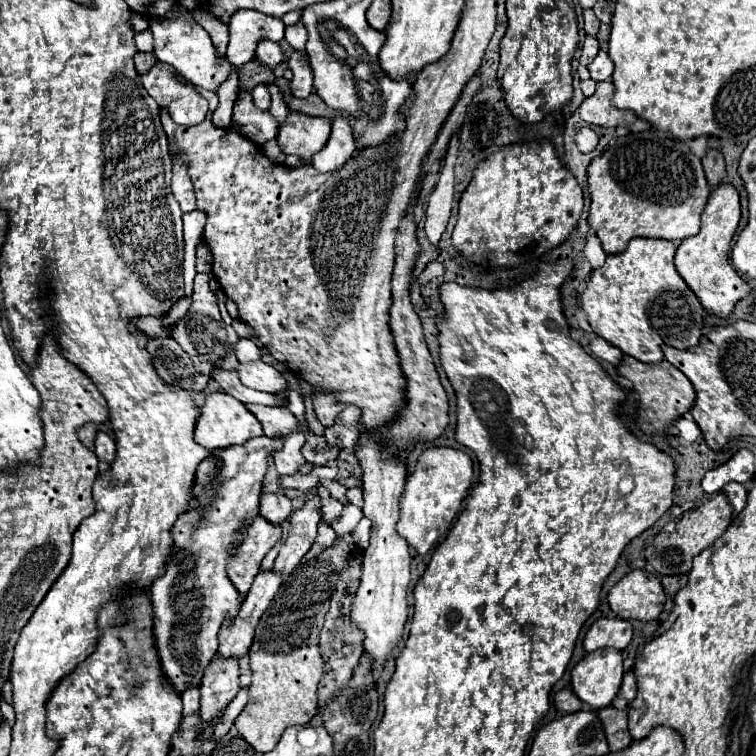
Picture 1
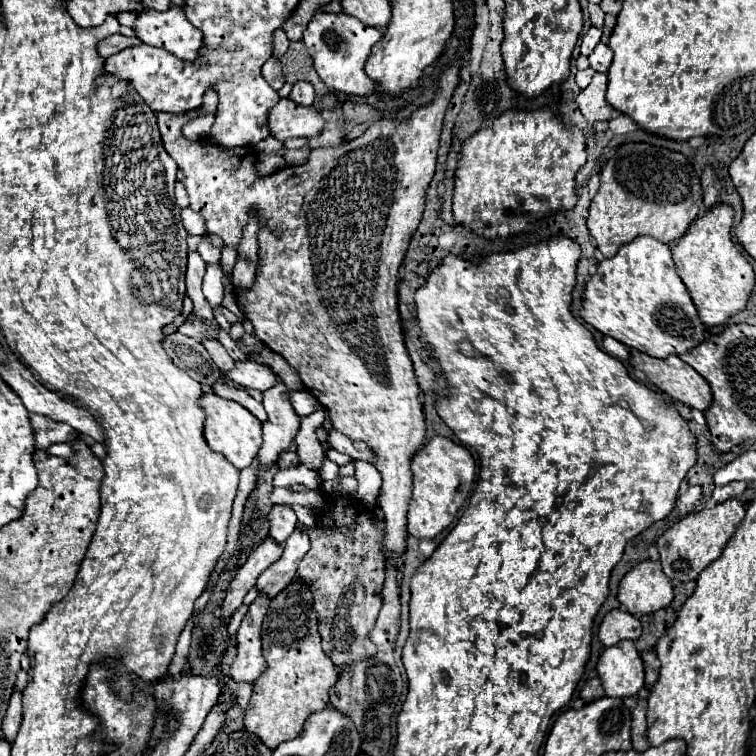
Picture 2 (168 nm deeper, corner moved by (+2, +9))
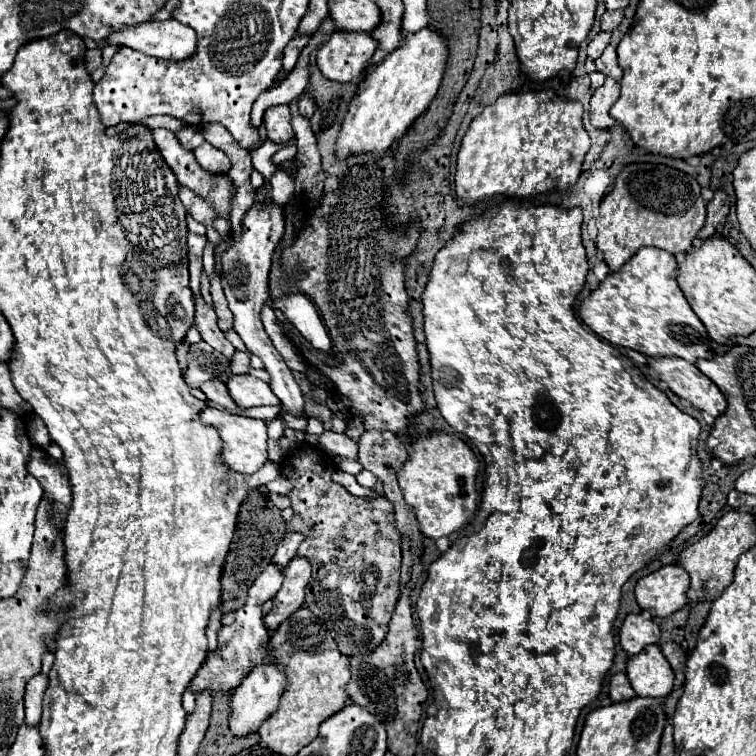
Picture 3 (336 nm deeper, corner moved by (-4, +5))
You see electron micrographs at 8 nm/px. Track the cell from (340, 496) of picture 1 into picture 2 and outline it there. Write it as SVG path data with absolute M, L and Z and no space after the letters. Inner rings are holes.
M317 404L315 412L301 420L299 432L295 436L299 460L301 460L303 466L307 466L311 470L319 470L323 460L325 460L325 450L323 450L323 446L319 444L319 440L315 436L315 428L321 426L323 420L325 420L325 410L323 410L323 406Z

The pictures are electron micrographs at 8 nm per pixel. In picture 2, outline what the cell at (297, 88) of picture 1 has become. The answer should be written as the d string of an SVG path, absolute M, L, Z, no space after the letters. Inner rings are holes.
M295 82L289 98L301 106L311 106L315 100L315 90L309 82Z

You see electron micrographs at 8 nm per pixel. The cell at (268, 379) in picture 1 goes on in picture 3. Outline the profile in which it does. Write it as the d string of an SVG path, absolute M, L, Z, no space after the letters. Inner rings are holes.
M249 374L231 376L227 380L227 388L229 388L229 396L233 398L233 402L241 408L279 406L281 404L281 402L277 402L277 396L269 388L269 384L265 384L263 380L257 380Z

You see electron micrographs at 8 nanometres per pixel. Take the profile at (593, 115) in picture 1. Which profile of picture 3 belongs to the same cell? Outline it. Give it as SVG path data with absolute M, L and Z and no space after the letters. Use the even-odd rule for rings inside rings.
M607 78L603 86L599 86L591 98L591 124L595 128L611 128L615 120L609 116L609 108L619 98L619 82Z

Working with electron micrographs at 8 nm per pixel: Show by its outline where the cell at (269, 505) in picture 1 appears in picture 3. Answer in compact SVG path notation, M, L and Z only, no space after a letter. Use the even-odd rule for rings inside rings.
M287 532L285 538L279 542L277 546L277 552L273 556L273 562L279 566L279 568L287 568L287 564L295 558L297 554L297 548L301 544L301 534L297 532Z

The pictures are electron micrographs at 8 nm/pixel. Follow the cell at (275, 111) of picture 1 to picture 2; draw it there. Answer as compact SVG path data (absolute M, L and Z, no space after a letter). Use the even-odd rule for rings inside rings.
M281 28L275 30L273 32L273 42L271 42L271 56L275 56L277 60L281 60L285 56L287 48L289 48L289 40L287 40L285 32Z

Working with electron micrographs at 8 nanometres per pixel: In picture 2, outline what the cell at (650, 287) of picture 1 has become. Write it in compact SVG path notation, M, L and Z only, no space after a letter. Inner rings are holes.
M637 236L635 240L623 244L619 252L611 258L605 258L597 264L597 272L585 286L581 318L597 328L601 334L619 340L621 344L645 352L655 358L667 358L671 354L683 354L707 338L707 328L699 320L697 308L675 272L671 260L671 248L651 236Z

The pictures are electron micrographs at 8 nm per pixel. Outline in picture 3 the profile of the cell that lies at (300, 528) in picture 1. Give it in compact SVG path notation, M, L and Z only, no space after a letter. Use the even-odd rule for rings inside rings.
M295 556L283 574L285 574L283 586L273 598L271 612L265 616L265 624L271 632L275 632L283 620L287 620L293 612L297 612L303 606L305 586L311 580L311 564L309 560Z

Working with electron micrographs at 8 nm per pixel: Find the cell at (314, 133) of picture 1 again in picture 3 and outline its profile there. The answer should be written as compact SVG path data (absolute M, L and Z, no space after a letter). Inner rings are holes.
M285 104L269 106L263 114L263 124L267 130L267 138L275 144L285 144L295 136L291 128L291 112Z

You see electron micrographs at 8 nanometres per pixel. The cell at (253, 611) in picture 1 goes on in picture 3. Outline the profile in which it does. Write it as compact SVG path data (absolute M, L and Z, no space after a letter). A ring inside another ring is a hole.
M273 658L273 662L269 662L265 666L253 668L249 672L249 678L245 678L245 682L231 696L231 716L229 716L231 732L235 736L239 736L239 738L245 738L249 734L259 732L259 728L265 722L265 718L269 718L277 710L279 698L283 694L283 688L285 688L285 674L281 672L281 668L275 662L275 658Z

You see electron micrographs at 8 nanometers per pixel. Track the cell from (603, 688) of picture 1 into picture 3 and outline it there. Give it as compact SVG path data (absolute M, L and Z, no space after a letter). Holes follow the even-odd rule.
M657 644L647 646L627 662L627 676L637 696L665 698L673 690L675 672Z

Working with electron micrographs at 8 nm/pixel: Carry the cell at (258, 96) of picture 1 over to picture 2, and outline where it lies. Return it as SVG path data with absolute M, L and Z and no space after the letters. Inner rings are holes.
M269 58L269 60L263 64L263 68L261 68L261 76L267 80L267 84L269 84L273 90L279 90L279 88L283 86L283 82L285 82L277 58Z

